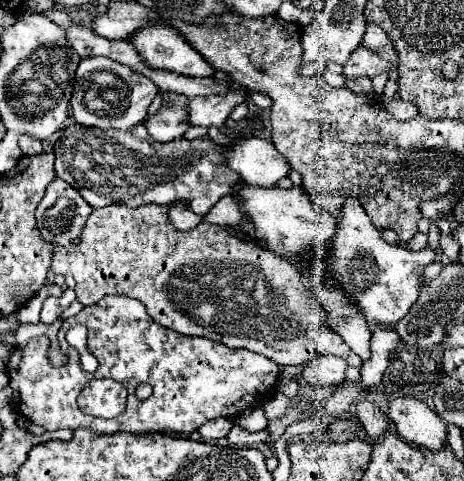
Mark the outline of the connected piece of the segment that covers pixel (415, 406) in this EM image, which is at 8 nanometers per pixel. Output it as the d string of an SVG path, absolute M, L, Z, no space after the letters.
M414 397L390 399L388 417L398 425L398 433L408 443L426 449L440 449L446 441L446 423L424 401Z

